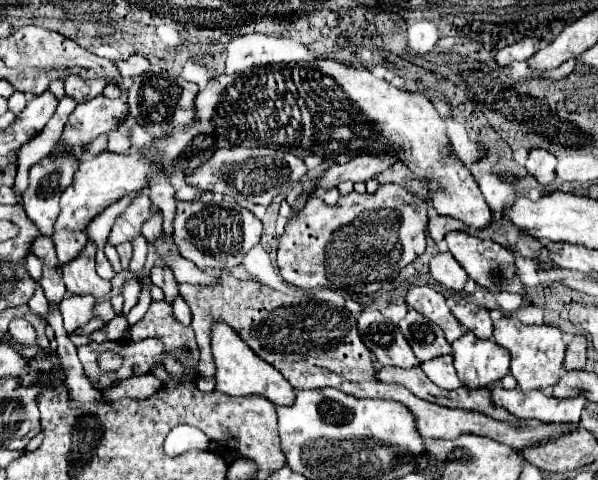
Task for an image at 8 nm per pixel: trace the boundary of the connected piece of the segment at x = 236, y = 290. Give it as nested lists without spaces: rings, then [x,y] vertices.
[[[222,272],[220,280],[216,284],[208,284],[208,286],[192,285],[188,283],[178,285],[179,293],[184,301],[192,310],[192,328],[195,333],[195,339],[200,351],[200,364],[198,364],[198,374],[200,376],[214,376],[214,362],[212,362],[212,354],[210,354],[210,322],[214,320],[224,320],[226,324],[230,324],[242,338],[246,344],[252,346],[252,350],[260,356],[260,358],[272,358],[272,366],[282,372],[282,376],[294,386],[294,388],[324,388],[324,386],[334,386],[346,394],[356,394],[362,398],[384,398],[384,400],[396,400],[400,404],[404,404],[416,420],[416,430],[422,438],[456,438],[460,434],[478,434],[478,436],[488,436],[496,442],[502,442],[506,446],[512,448],[526,448],[538,440],[546,440],[552,438],[556,434],[566,432],[568,428],[572,428],[572,424],[544,424],[544,422],[526,422],[526,426],[508,426],[504,422],[498,422],[494,418],[488,418],[480,412],[468,412],[468,410],[458,410],[458,408],[442,408],[436,406],[428,400],[420,400],[416,398],[410,390],[406,390],[404,386],[396,386],[396,384],[386,384],[380,382],[376,376],[376,368],[374,368],[374,358],[370,354],[370,350],[364,346],[364,342],[360,340],[358,334],[358,326],[356,326],[356,316],[352,312],[348,312],[346,308],[336,308],[324,302],[316,302],[316,300],[300,300],[298,296],[290,296],[278,290],[272,290],[268,286],[262,286],[258,282],[242,282],[236,280],[234,276]]]

